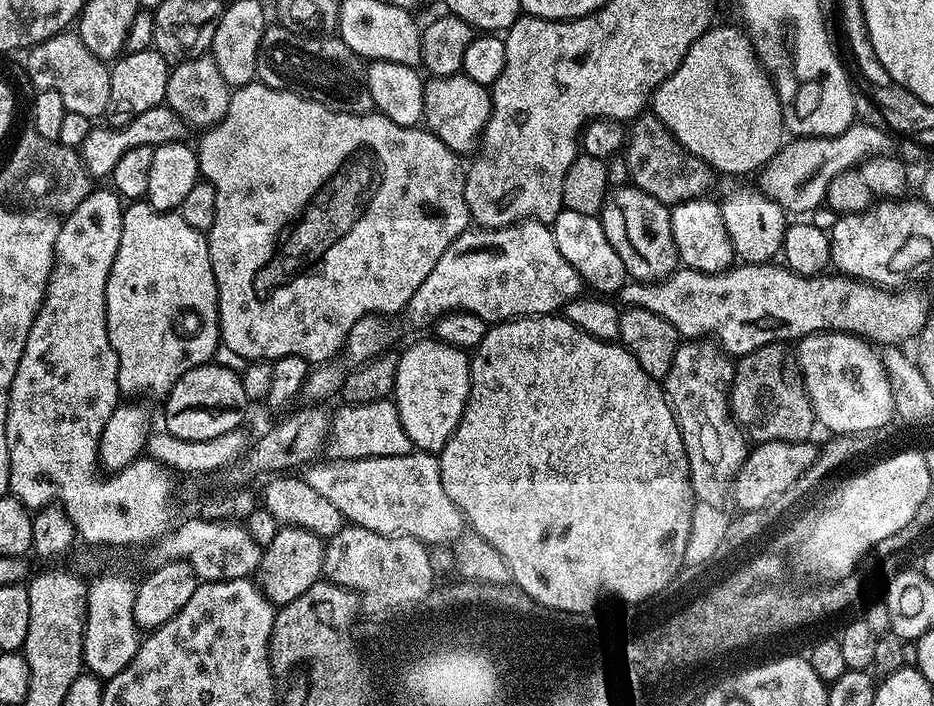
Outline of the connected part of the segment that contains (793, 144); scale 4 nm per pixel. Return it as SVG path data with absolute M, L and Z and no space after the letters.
M853 122L837 136L805 136L792 138L785 143L770 163L759 173L759 187L774 202L778 202L789 213L811 214L826 201L826 190L838 174L855 169L873 156L887 156L893 151L893 137L883 127Z

